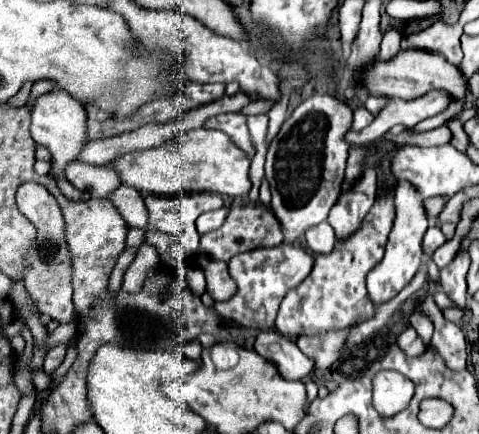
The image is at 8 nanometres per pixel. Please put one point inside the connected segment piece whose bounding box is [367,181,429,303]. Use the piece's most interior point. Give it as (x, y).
(403, 257)

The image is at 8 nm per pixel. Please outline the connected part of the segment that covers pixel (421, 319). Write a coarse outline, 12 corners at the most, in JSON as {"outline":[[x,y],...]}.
{"outline":[[421,313],[409,317],[425,343],[431,341],[433,323]]}

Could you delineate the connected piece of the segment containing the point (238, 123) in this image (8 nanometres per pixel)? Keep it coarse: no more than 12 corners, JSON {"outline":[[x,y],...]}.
{"outline":[[239,113],[207,119],[207,129],[219,129],[249,157],[255,155],[247,123]]}

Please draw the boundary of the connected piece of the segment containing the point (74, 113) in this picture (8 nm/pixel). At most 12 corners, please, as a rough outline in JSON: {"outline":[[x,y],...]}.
{"outline":[[55,89],[35,101],[31,137],[55,177],[87,137],[85,105]]}

